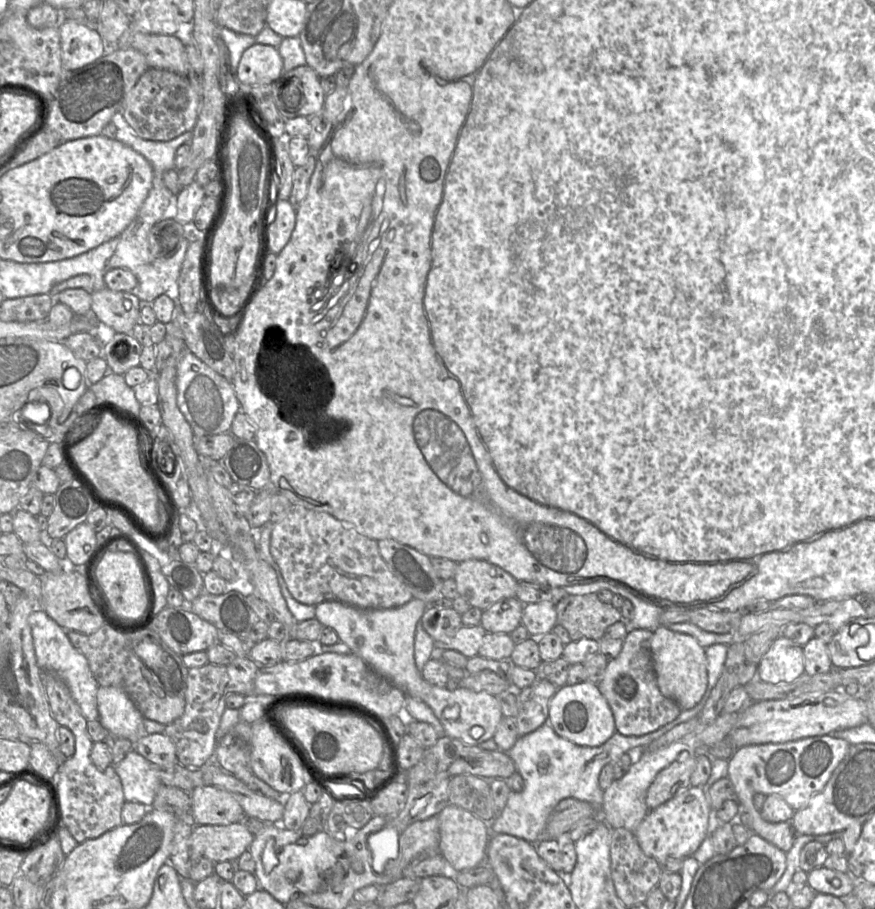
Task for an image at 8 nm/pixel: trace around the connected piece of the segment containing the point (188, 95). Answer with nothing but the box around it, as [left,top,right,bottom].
[123,68,200,141]

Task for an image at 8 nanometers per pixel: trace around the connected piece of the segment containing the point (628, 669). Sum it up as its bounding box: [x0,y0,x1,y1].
[598,629,682,736]

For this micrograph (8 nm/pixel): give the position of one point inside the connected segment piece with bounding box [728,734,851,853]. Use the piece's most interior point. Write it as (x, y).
(796, 770)

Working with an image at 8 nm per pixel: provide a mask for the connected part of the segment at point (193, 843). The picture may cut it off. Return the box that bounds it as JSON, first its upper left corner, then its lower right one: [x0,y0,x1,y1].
[190,822,254,863]

